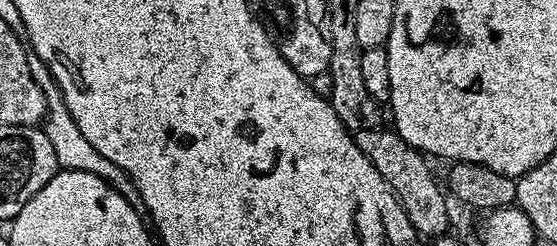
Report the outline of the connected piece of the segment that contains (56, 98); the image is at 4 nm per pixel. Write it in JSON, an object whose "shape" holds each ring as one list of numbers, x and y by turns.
{"shape":[[30,55,29,65,33,71,35,82,39,82,39,86,45,95,47,111,43,127,47,138,51,138,51,146,55,146,55,158,57,159,58,169,67,172,83,170,87,174,95,174,99,178,103,178,103,182,110,184,119,194,123,194,123,198,127,198,127,202,131,202,133,208,144,209,143,198,139,194,135,182,130,178,129,173,124,172,119,166,115,166,115,162,110,162,108,158,103,158,103,154,99,154,99,150,95,150,95,146,91,146,91,142,87,142,87,138,83,138,83,134,79,130,79,126,75,126,75,118,71,118,71,114,65,105,63,94,57,88,55,81,53,81,53,76,49,73,49,68,46,64,38,56]]}

